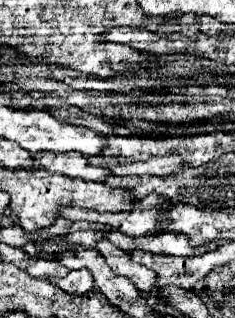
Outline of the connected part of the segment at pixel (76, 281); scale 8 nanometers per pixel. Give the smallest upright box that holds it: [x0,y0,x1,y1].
[54,268,94,296]

